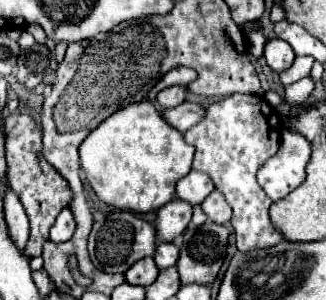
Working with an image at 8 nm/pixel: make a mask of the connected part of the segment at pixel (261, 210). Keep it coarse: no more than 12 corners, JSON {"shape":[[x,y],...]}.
{"shape":[[263,96],[209,104],[183,134],[233,208],[237,248],[283,238],[257,170],[281,116]]}

